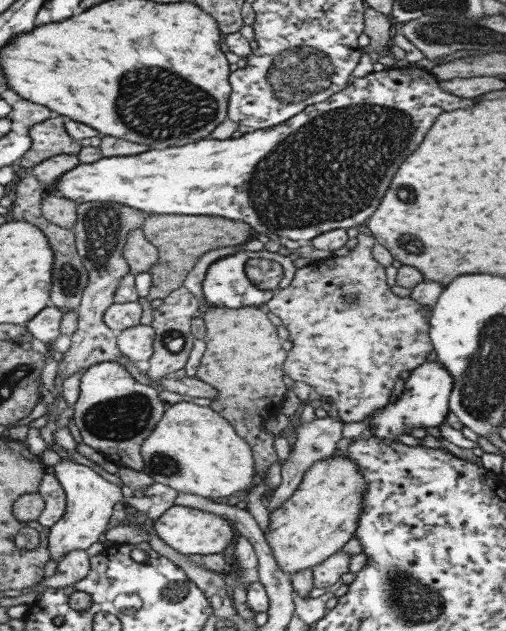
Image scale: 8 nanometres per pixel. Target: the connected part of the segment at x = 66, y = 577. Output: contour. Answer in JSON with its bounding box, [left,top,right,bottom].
[29,550,89,592]

